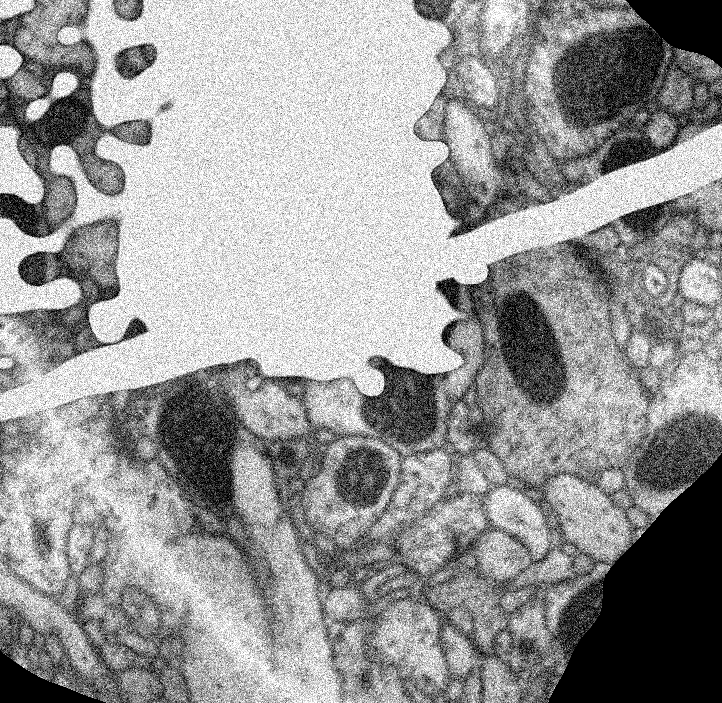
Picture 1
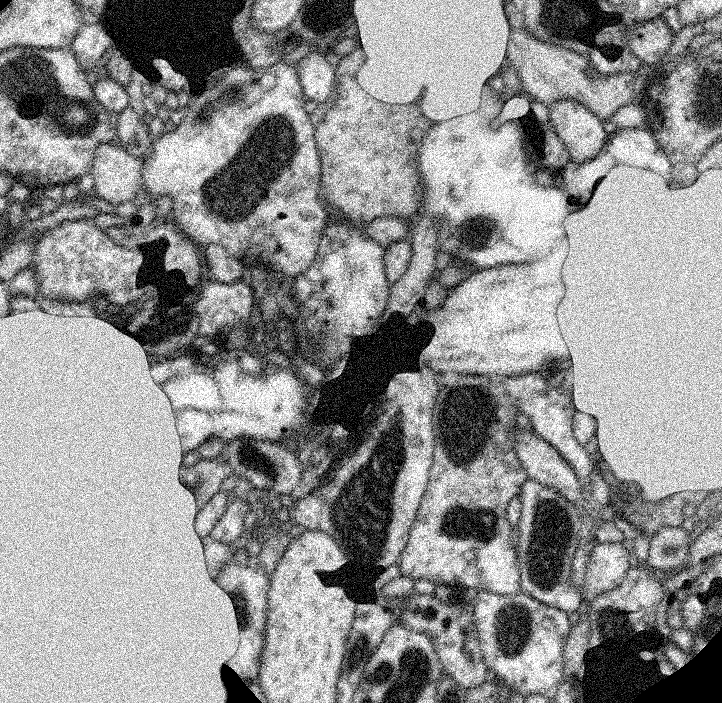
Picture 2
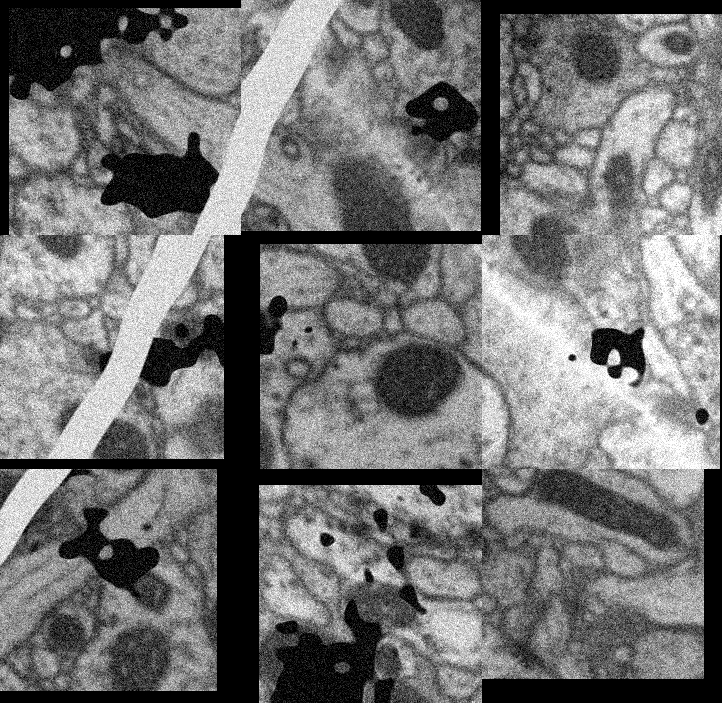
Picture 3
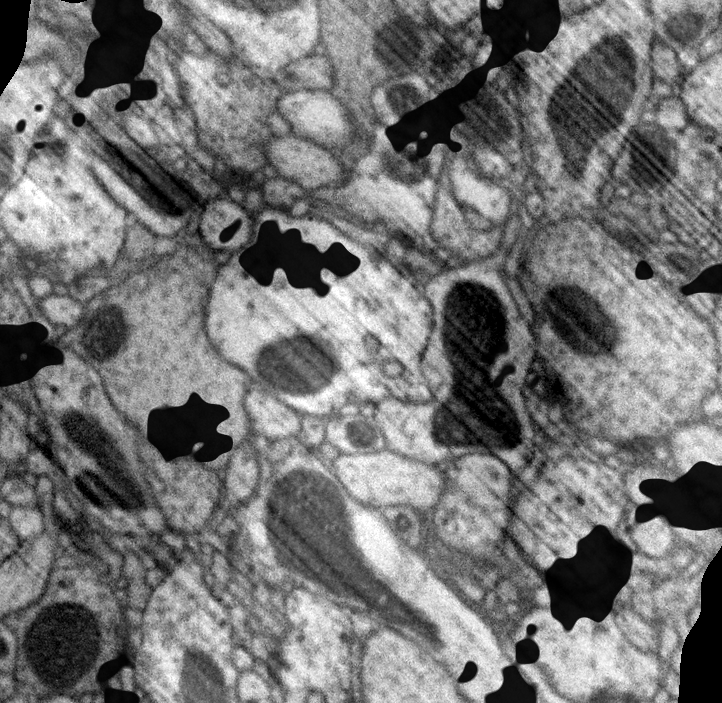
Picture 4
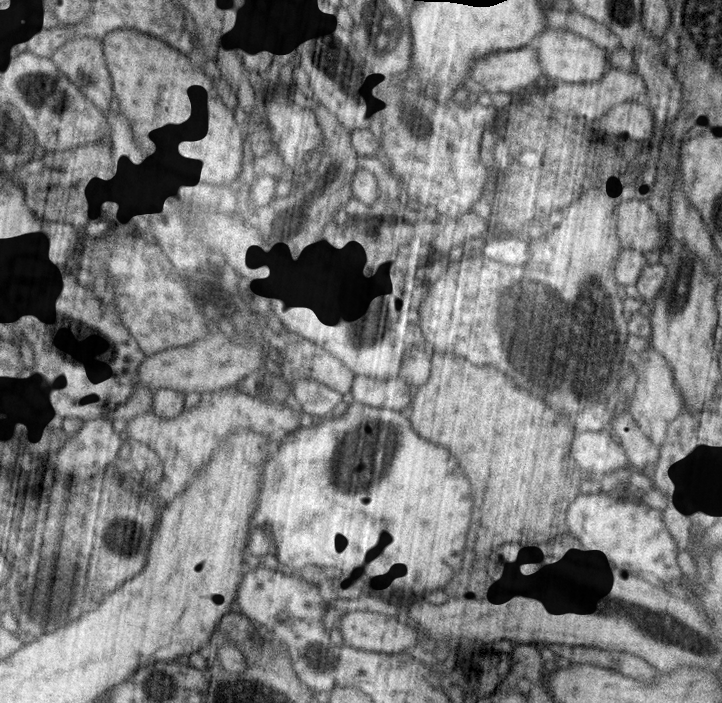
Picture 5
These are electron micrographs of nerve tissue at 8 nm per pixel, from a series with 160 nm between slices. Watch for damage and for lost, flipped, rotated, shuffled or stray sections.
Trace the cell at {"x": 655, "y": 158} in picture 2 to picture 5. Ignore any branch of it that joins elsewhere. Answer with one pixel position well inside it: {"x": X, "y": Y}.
{"x": 286, "y": 610}

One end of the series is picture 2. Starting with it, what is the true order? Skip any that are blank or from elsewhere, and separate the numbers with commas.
2, 5, 3, 4, 1

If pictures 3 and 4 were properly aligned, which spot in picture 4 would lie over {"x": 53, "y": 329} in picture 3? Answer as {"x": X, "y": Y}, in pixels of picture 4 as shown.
{"x": 593, "y": 427}

